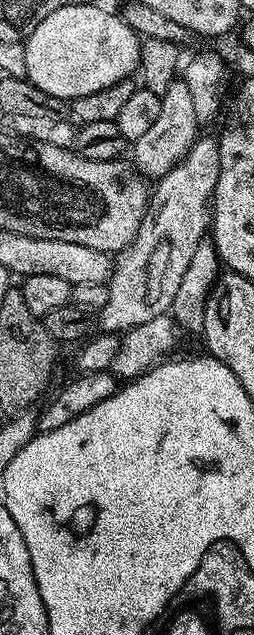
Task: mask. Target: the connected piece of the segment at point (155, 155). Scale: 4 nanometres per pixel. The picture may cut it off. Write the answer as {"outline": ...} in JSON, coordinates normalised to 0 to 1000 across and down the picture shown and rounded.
{"outline":[[[697,123],[665,132],[646,151],[634,150],[618,181],[598,189],[591,203],[567,208],[559,217],[531,222],[524,257],[539,269],[579,282],[634,280],[736,247],[780,217],[780,205],[787,194],[764,173],[748,139],[724,124]]]}

